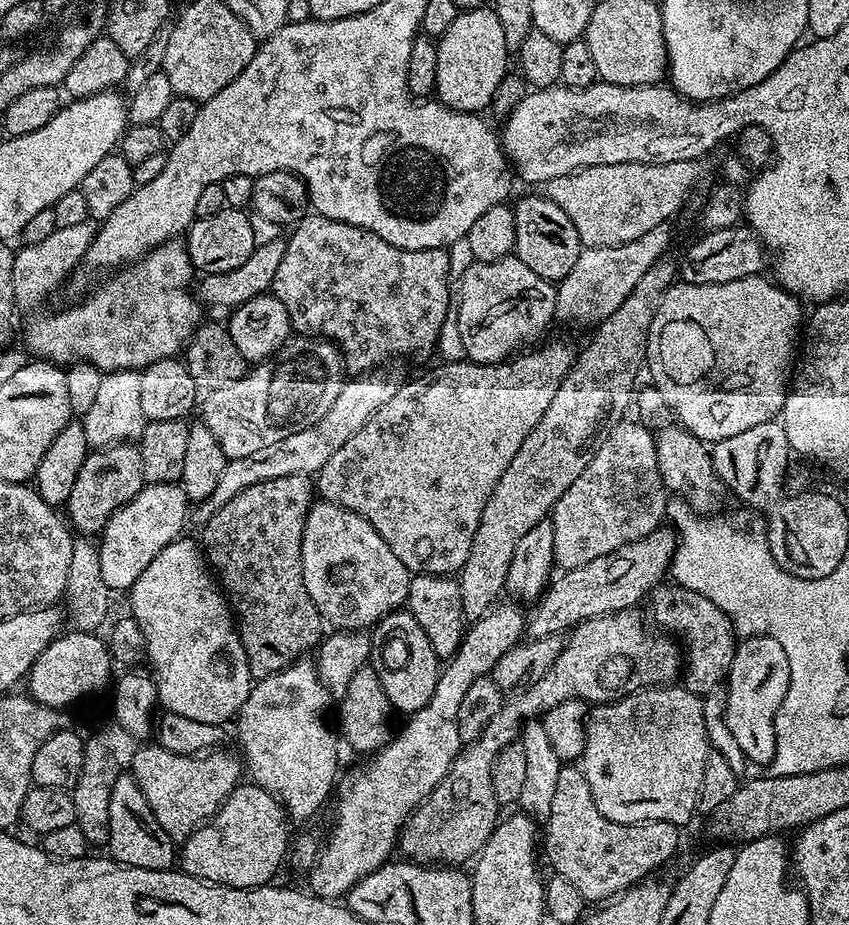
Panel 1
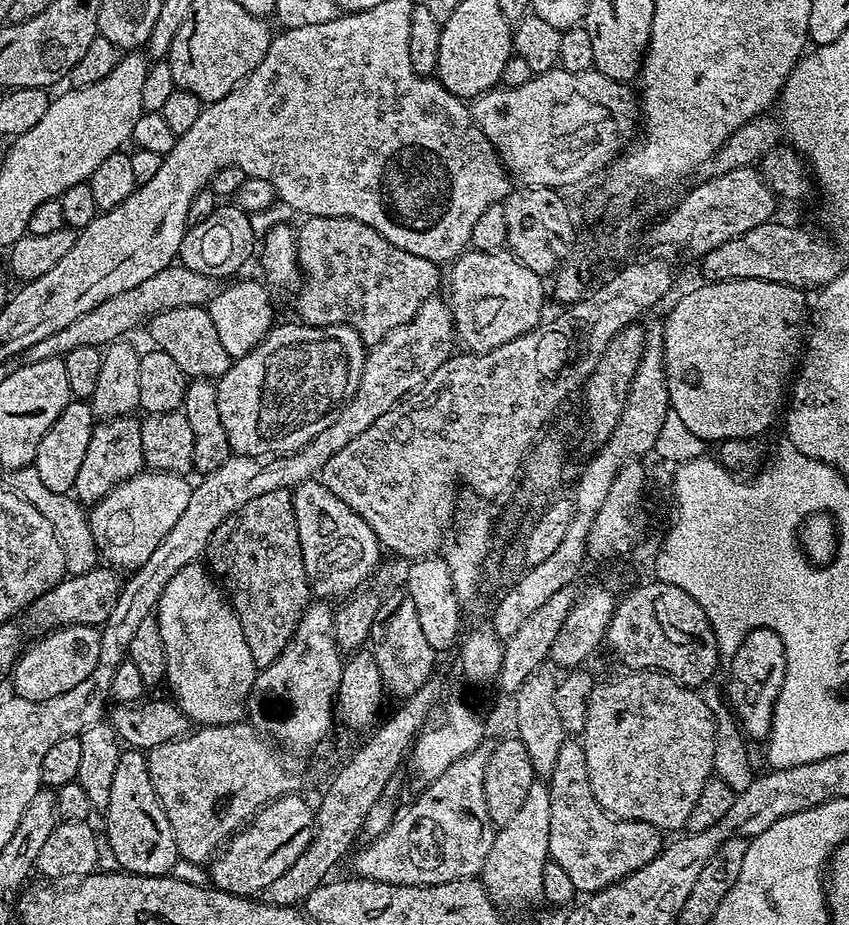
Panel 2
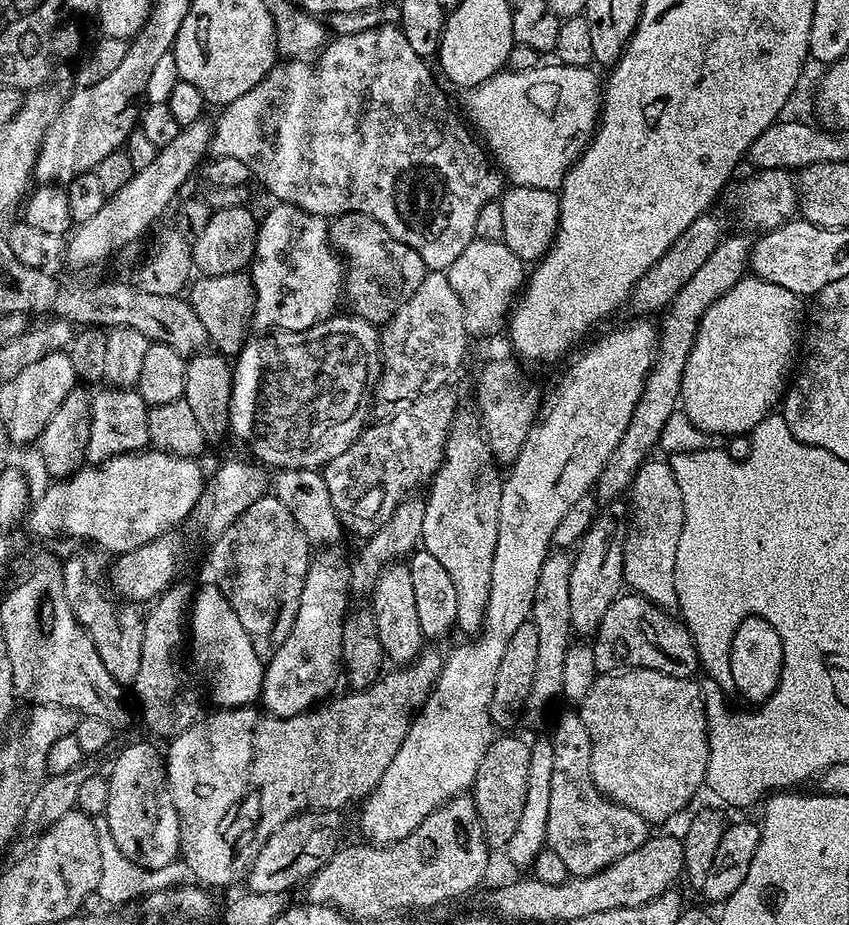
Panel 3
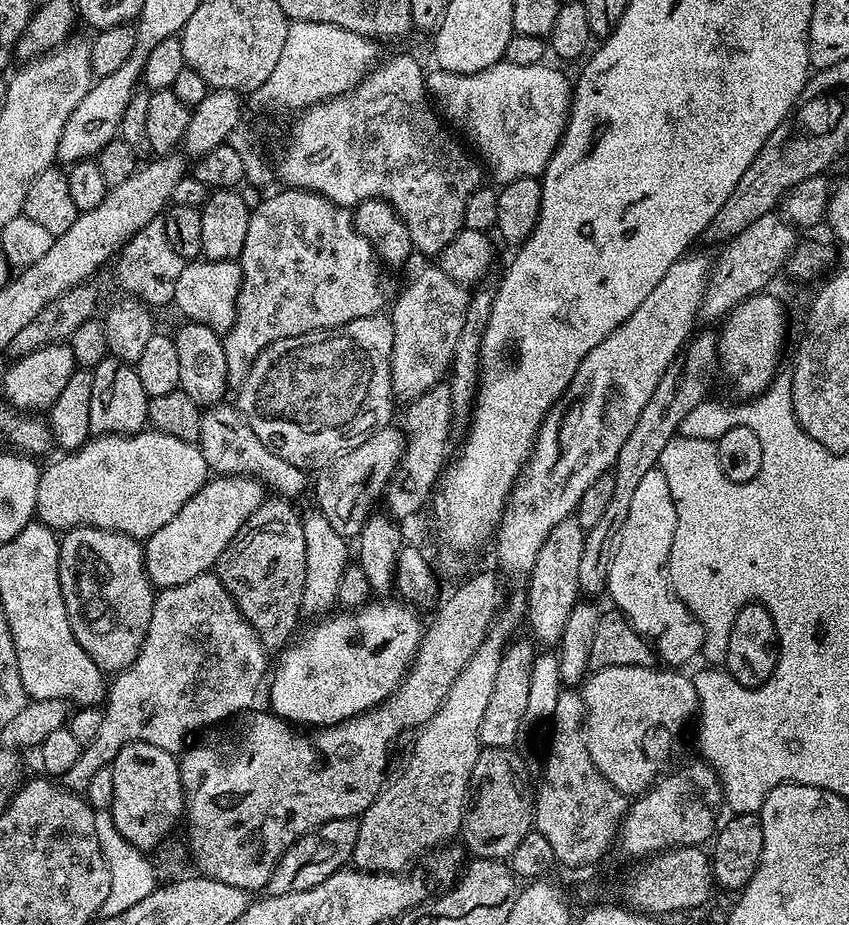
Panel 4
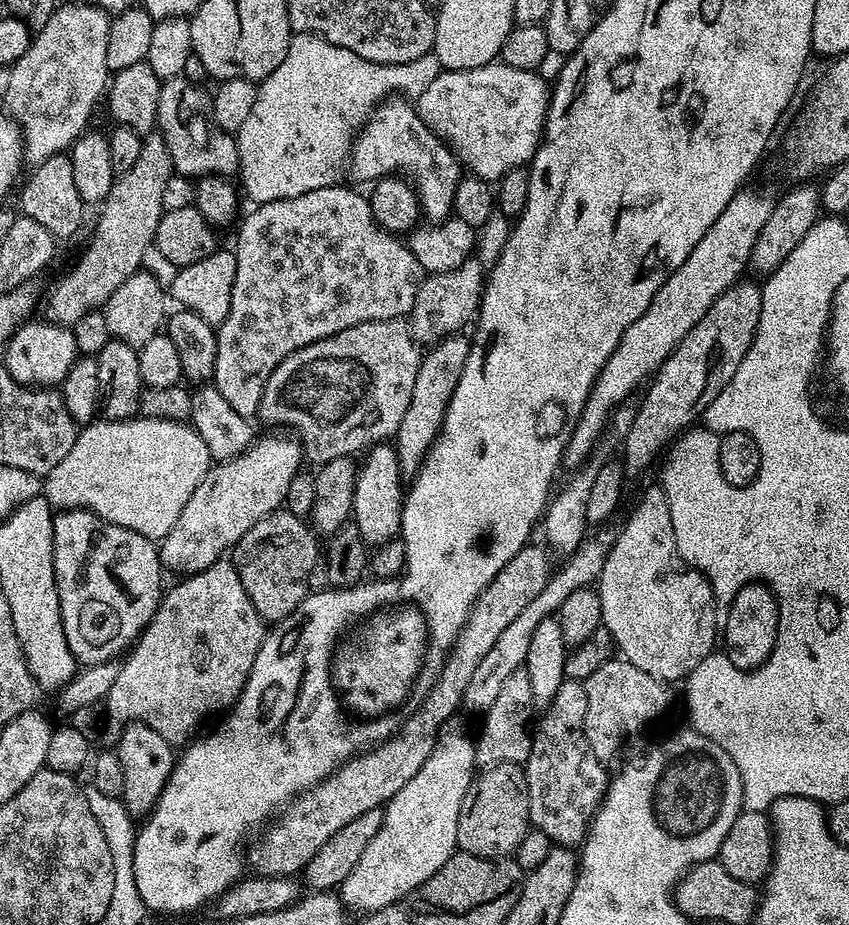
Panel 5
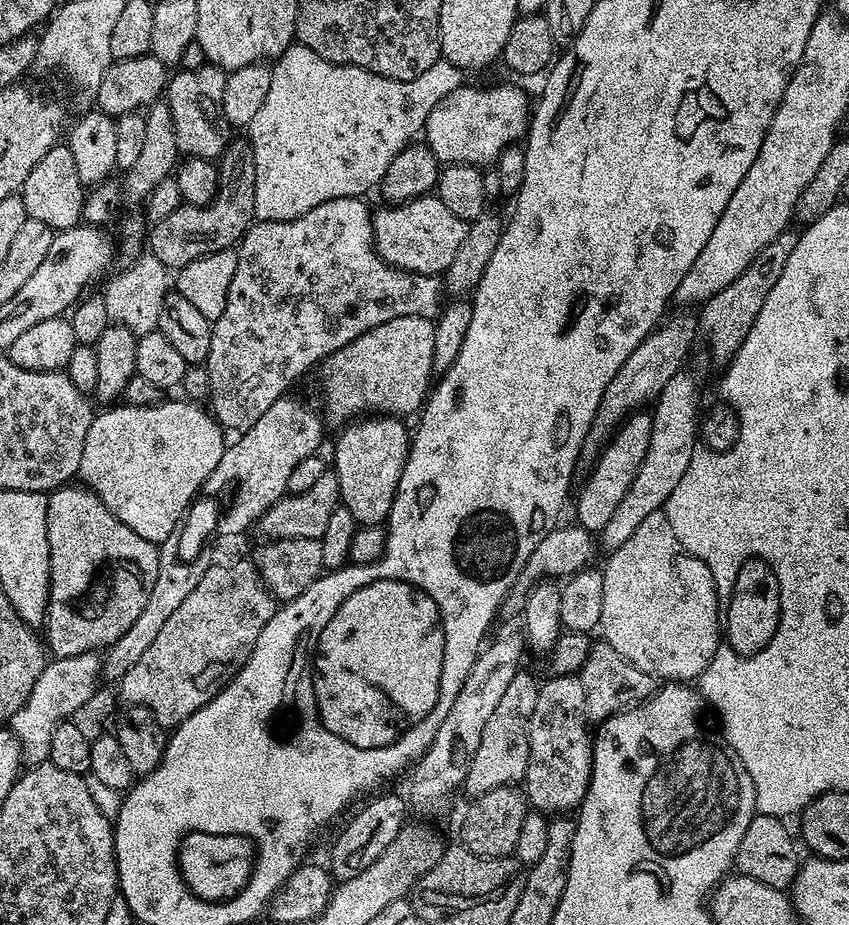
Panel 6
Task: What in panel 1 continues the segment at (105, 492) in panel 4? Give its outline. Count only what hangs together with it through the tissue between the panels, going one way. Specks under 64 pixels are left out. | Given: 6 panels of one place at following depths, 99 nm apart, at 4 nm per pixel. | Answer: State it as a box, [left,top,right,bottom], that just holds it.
[98,483,190,593]

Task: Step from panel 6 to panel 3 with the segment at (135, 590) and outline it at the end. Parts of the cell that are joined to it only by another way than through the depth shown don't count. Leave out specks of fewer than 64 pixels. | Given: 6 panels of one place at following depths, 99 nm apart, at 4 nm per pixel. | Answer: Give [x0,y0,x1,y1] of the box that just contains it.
[63,551,144,686]

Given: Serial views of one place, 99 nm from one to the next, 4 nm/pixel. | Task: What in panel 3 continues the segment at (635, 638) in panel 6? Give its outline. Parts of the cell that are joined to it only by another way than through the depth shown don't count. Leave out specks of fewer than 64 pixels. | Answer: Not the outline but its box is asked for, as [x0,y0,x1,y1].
[624,459,684,610]

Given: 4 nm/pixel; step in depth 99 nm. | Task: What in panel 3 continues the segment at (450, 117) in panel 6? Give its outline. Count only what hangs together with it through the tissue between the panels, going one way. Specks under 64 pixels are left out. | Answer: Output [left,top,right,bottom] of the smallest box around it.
[463,62,601,190]

